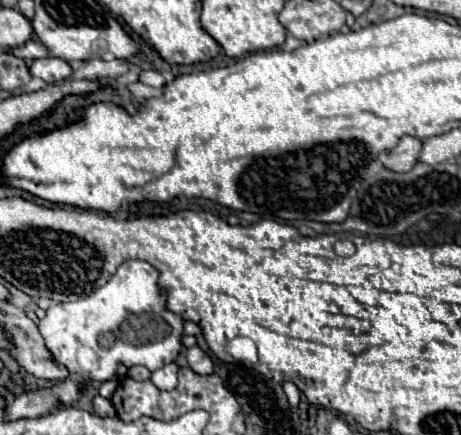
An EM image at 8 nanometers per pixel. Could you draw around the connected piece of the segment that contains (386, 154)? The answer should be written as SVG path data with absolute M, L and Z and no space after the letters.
M402 137L398 145L390 151L382 151L378 159L384 163L386 169L390 171L410 171L418 163L418 155L422 151L422 141L416 137Z

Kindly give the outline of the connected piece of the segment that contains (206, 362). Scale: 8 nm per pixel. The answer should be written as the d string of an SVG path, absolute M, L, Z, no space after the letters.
M196 345L192 349L188 349L188 365L192 371L196 371L198 375L210 375L212 373L212 359Z

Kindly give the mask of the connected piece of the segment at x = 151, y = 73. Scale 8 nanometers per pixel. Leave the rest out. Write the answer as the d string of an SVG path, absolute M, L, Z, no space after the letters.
M154 69L142 71L142 73L140 73L140 81L146 83L146 85L150 85L150 87L162 87L162 85L166 83L166 79L164 79L158 71L154 71Z

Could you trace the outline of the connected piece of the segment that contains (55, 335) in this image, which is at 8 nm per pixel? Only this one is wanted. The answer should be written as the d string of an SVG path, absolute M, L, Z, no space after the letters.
M126 261L118 267L114 277L92 295L78 301L54 303L46 311L46 317L38 323L38 329L54 359L66 365L72 377L80 377L84 381L92 379L98 383L114 379L118 365L144 365L150 371L156 371L172 363L182 349L184 319L166 309L166 293L158 285L158 275L160 273L146 261Z

